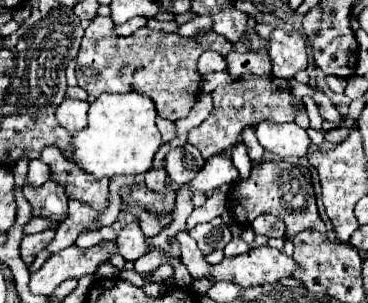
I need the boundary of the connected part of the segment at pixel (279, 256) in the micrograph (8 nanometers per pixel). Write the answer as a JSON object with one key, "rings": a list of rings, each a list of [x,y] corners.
{"rings":[[[257,247],[245,255],[225,257],[219,265],[213,265],[211,277],[215,281],[231,281],[241,287],[253,287],[259,283],[277,283],[289,277],[297,269],[297,263],[285,253],[273,247]]]}

